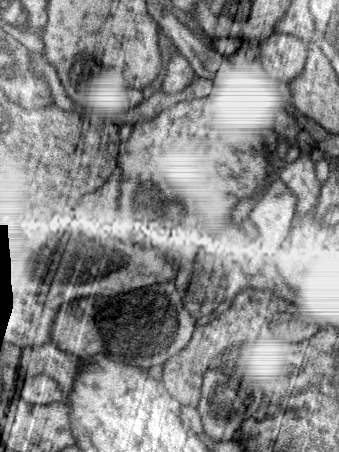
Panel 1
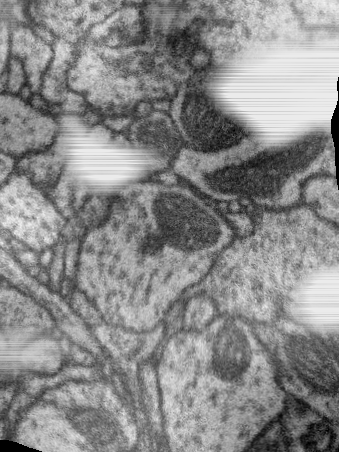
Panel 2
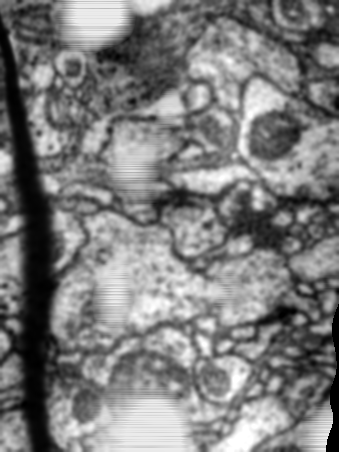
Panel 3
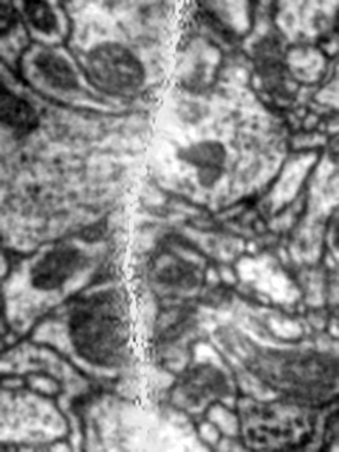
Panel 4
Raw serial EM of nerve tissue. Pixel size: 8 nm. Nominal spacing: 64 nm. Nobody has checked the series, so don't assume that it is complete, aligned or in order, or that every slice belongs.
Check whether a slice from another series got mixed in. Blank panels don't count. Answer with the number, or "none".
3

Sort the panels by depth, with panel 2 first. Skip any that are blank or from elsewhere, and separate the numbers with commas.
2, 1, 4

